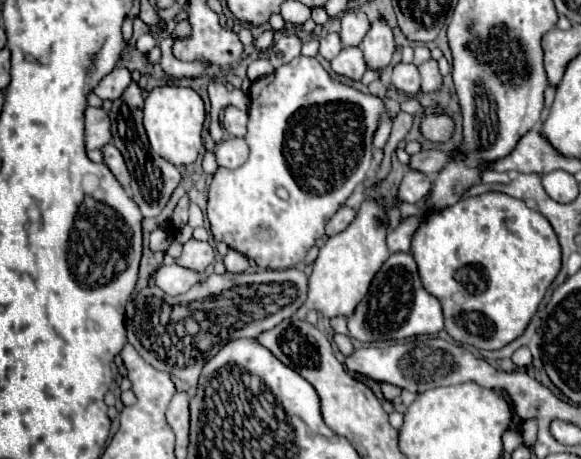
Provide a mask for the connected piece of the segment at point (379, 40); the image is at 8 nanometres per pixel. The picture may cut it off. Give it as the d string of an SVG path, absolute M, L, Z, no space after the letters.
M378 18L370 24L370 30L366 32L364 40L360 42L360 48L366 56L366 64L370 68L386 68L394 54L394 36L392 28L388 26L386 18Z

